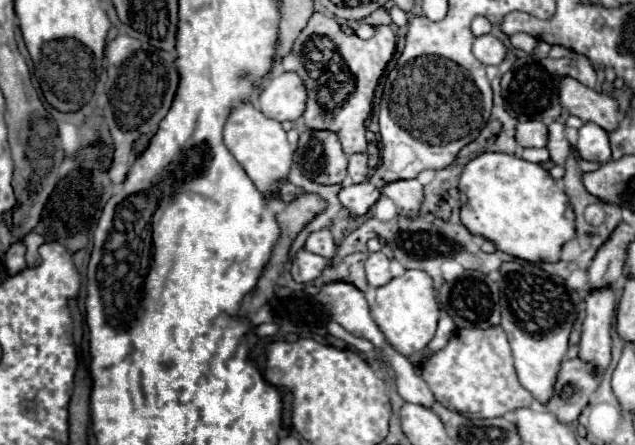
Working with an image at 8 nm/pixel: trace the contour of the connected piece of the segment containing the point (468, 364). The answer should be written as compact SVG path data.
M501 327L457 331L443 351L427 359L421 377L441 405L479 419L501 417L519 407L531 407L533 403L533 395L519 383L509 341Z

